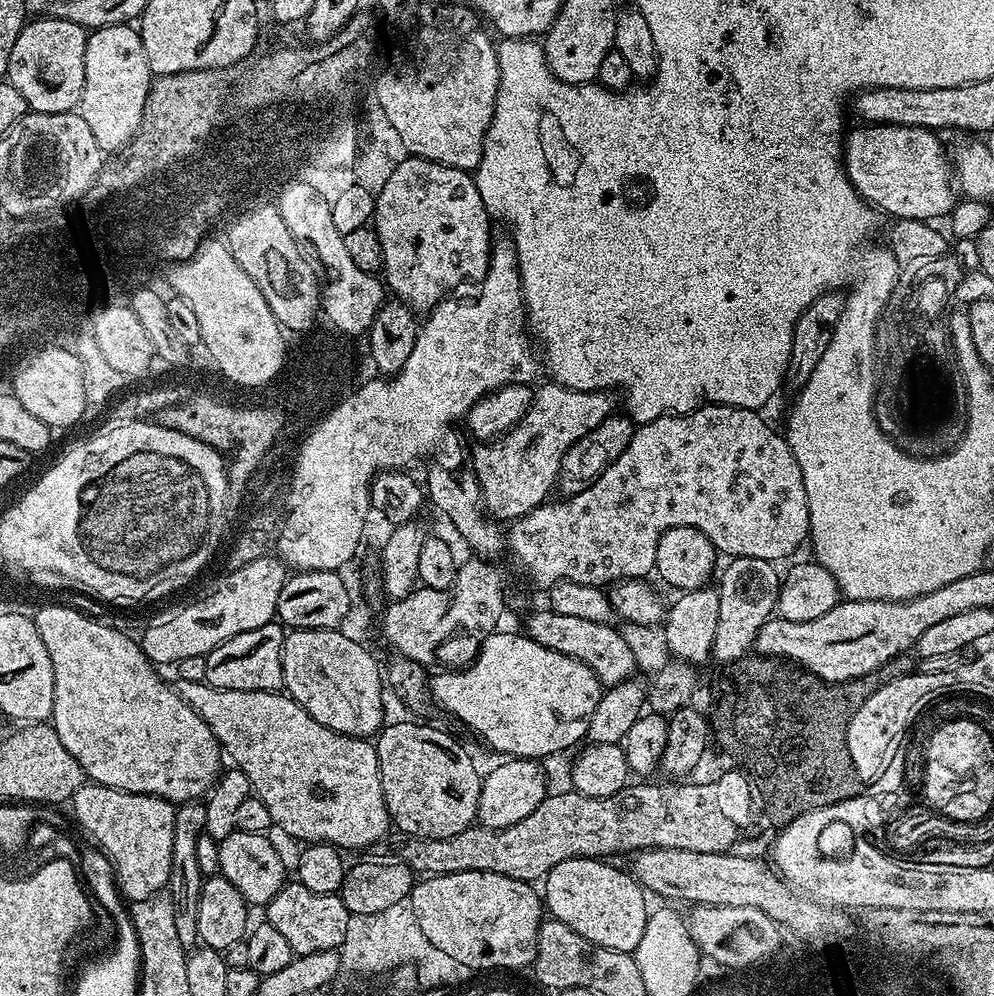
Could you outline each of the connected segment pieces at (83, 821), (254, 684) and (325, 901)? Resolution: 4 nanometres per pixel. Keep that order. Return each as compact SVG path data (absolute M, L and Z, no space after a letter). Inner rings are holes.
M85 782L73 794L70 807L72 807L73 814L76 815L77 822L92 835L91 843L99 848L111 862L116 886L125 901L131 902L150 898L150 894L161 891L167 885L172 869L172 855L174 854L174 826L176 825L177 805L157 796L123 792L110 786Z
M279 623L258 626L258 630L246 630L246 634L234 634L208 653L206 682L222 690L246 690L247 692L275 692L283 689L282 646L286 632Z
M295 882L285 883L283 888L280 888L273 898L266 905L267 923L274 926L274 930L286 938L286 942L290 942L293 953L296 956L305 956L306 954L314 954L318 950L337 951L346 933L346 924L349 917L349 912L346 906L341 902L339 895L336 894L314 894L314 890L306 890L306 886Z

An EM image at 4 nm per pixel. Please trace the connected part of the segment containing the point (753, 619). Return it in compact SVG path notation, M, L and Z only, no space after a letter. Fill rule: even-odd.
M739 556L728 564L716 584L719 620L711 659L720 666L732 664L753 651L758 630L777 611L782 581L773 561Z

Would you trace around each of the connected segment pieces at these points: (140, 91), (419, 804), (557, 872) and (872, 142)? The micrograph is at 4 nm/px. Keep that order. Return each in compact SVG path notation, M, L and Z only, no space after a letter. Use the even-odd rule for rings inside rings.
M132 24L93 28L84 59L84 93L78 109L105 154L116 154L135 138L154 77L146 62L139 31Z
M400 720L397 724L385 723L374 743L388 819L404 831L405 837L450 838L450 834L462 834L477 823L482 772L450 733Z
M587 856L558 862L543 877L542 900L555 919L582 934L582 938L610 950L635 953L650 915L650 907L644 901L646 893L625 869L623 872L608 863L612 862Z
M874 124L864 128L856 128L847 133L842 144L842 163L844 172L848 176L848 181L854 186L854 190L859 196L863 196L867 204L879 210L881 213L889 212L890 217L900 219L916 219L927 222L936 222L939 216L947 217L958 203L958 192L954 187L954 168L950 163L950 156L944 153L944 148L940 145L940 140L935 131L931 128L915 128L914 126L902 126L901 124Z

